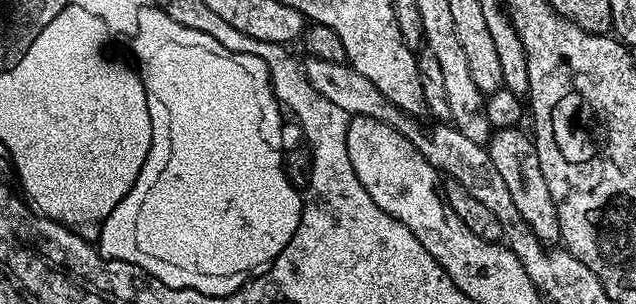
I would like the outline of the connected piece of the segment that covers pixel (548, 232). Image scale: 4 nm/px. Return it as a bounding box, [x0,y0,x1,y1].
[488,127,562,246]

